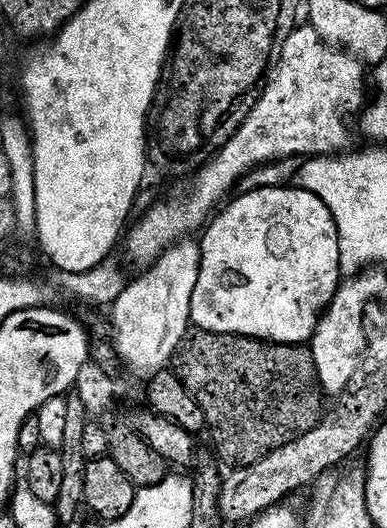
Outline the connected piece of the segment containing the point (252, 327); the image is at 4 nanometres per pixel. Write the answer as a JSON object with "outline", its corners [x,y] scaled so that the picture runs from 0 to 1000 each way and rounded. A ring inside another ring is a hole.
{"outline":[[[726,352],[654,360],[610,375],[532,426],[530,453],[517,453],[514,538],[494,561],[496,616],[558,633],[625,633],[736,653],[806,646],[832,595],[886,540],[876,439],[845,386],[791,360],[734,360]]]}

